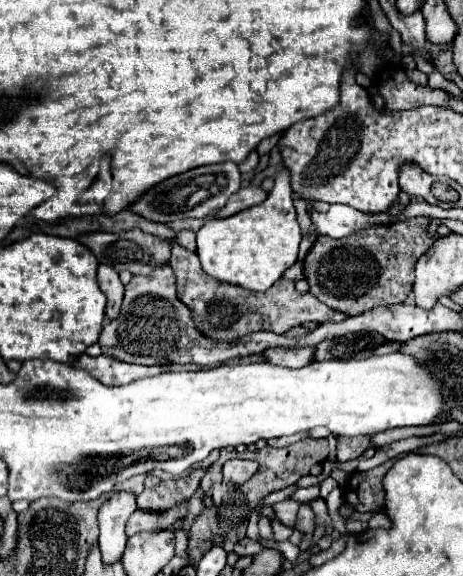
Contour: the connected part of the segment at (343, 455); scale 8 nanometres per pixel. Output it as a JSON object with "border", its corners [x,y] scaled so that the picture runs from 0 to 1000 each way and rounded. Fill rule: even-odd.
{"border":[[[734,759],[730,773],[726,773],[726,797],[730,800],[756,800],[778,793],[790,780],[803,780],[803,766],[799,759],[765,759],[765,762],[747,762]]]}

